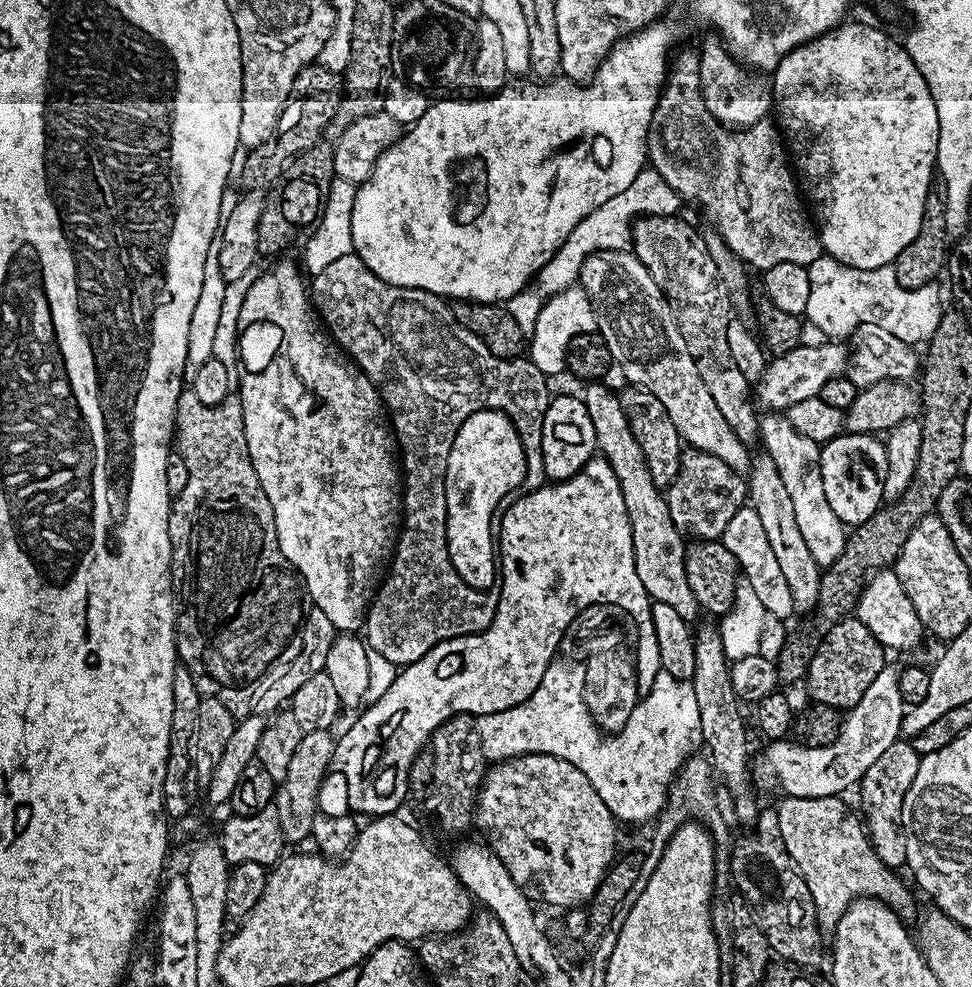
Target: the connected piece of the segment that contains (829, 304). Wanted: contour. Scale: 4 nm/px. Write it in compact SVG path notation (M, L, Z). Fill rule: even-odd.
M821 254L813 264L807 265L810 278L810 302L807 319L812 319L816 328L825 332L825 337L836 338L836 335L851 337L861 324L877 324L882 330L890 330L894 338L902 338L902 342L913 346L927 342L934 330L938 330L942 307L940 308L940 292L936 284L927 284L921 288L903 288L896 277L895 267L875 268L874 270L858 270L849 264L840 264L832 256Z

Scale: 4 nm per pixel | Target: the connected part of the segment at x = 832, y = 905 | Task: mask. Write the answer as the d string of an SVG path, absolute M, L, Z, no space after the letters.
M785 795L775 809L782 842L797 872L814 898L816 921L821 933L832 934L836 924L855 900L880 900L893 912L904 914L908 908L908 888L897 873L887 868L872 848L869 833L840 796L800 798Z

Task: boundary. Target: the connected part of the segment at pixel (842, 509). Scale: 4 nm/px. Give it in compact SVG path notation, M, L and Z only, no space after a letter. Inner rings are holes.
M848 432L835 436L820 450L822 466L822 486L826 486L826 502L830 502L830 510L838 514L838 518L846 526L855 526L866 522L875 512L880 511L885 503L883 482L887 476L887 450L875 435L862 432Z

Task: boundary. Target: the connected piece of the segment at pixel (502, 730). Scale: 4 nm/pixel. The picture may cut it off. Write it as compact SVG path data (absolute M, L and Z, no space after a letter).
M555 658L550 662L542 682L538 682L538 690L534 690L530 698L492 716L479 717L476 728L482 738L485 758L492 762L497 758L550 754L568 760L588 777L590 784L594 786L602 802L606 802L617 821L629 820L632 824L640 824L648 819L651 821L662 811L668 787L678 771L703 743L698 701L691 681L676 679L669 671L661 669L651 690L637 701L626 726L620 732L610 735L603 734L593 716L588 713L584 701L584 678L578 674L581 668L581 661L575 658Z

